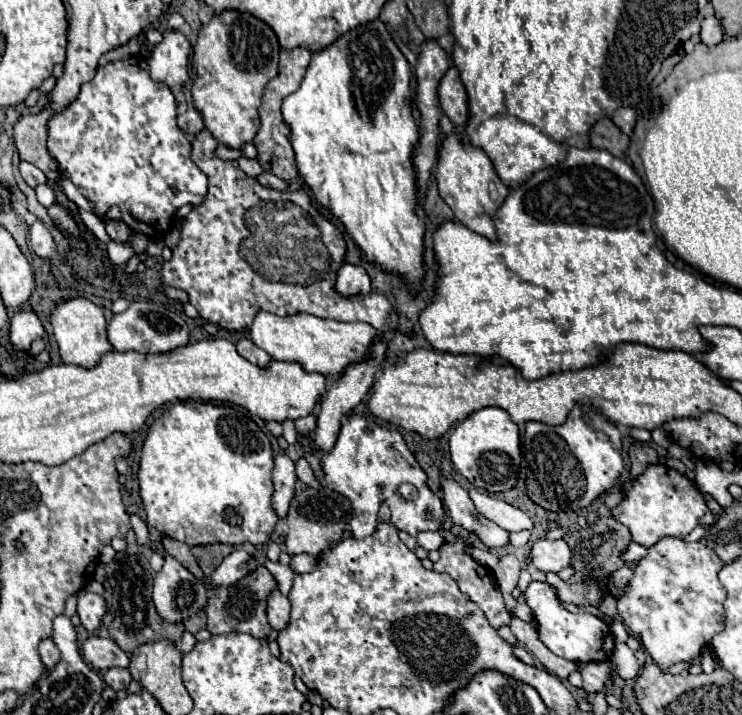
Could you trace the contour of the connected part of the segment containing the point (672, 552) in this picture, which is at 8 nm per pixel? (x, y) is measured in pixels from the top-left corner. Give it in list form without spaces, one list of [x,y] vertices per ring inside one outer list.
[[[666,536],[648,548],[634,576],[618,598],[616,610],[626,628],[640,640],[656,666],[666,674],[678,662],[702,656],[714,634],[724,630],[724,588],[718,582],[722,560],[702,542]]]

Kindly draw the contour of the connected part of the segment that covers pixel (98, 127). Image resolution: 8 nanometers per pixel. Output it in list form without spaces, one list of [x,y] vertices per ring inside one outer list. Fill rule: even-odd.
[[[132,56],[128,60],[120,60],[120,62],[108,62],[104,64],[102,68],[98,68],[96,76],[82,84],[80,88],[80,94],[78,98],[60,114],[54,114],[50,120],[48,120],[48,150],[50,154],[56,158],[56,162],[60,164],[60,168],[68,174],[68,178],[80,188],[80,192],[90,198],[94,204],[96,204],[96,216],[100,216],[102,220],[108,220],[108,218],[122,218],[132,232],[140,232],[144,236],[148,236],[150,240],[162,240],[164,234],[168,232],[170,228],[170,222],[172,222],[172,214],[180,208],[180,206],[200,206],[206,198],[206,192],[208,192],[208,178],[204,176],[204,172],[200,172],[200,168],[190,160],[190,142],[186,140],[184,132],[178,128],[176,124],[176,100],[170,92],[170,88],[166,86],[160,86],[156,82],[150,80],[148,76],[148,62],[146,58],[142,56]],[[172,188],[178,188],[178,194],[172,192]]]

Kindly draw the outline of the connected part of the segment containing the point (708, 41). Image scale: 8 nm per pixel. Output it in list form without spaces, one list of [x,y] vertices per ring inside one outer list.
[[[706,18],[706,20],[702,20],[700,40],[702,40],[706,46],[716,46],[718,42],[722,42],[722,40],[724,40],[724,32],[722,32],[720,20],[716,20],[716,18]]]

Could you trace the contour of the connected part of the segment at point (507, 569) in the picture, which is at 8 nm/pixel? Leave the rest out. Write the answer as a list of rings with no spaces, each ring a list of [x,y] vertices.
[[[502,556],[498,566],[492,570],[494,578],[496,578],[496,584],[498,588],[502,590],[504,594],[504,602],[508,604],[508,610],[512,612],[516,608],[516,600],[510,596],[510,592],[516,588],[518,584],[518,576],[520,576],[520,560],[516,556]]]

